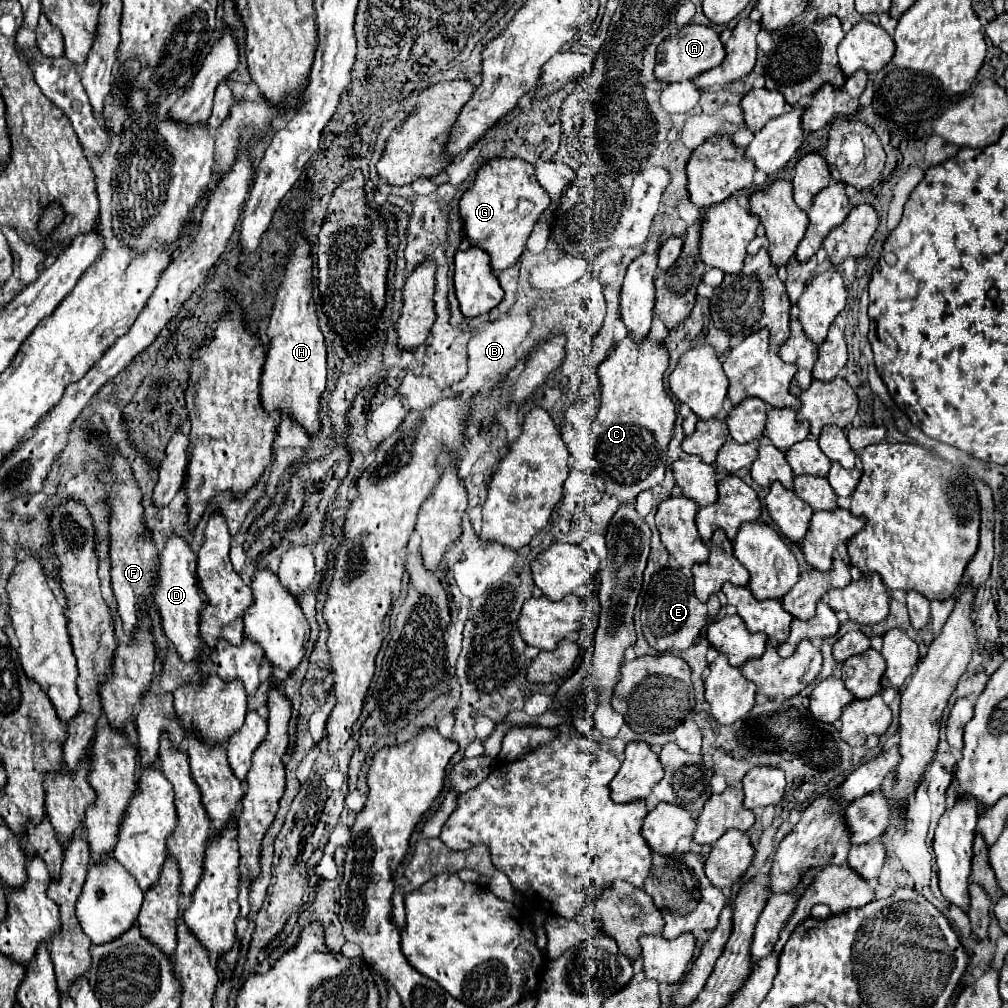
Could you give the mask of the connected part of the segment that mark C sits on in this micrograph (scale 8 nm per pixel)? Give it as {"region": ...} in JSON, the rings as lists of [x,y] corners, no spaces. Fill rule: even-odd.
{"region":[[[624,337],[598,369],[602,405],[592,423],[596,445],[590,455],[596,461],[596,469],[588,473],[600,477],[606,493],[616,495],[620,503],[636,499],[640,491],[652,489],[664,479],[666,451],[676,421],[676,407],[664,387],[666,369],[668,349],[664,349],[664,343],[652,341],[650,337],[644,341]]]}

